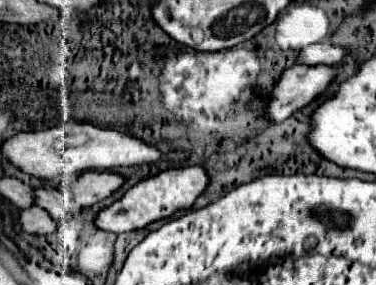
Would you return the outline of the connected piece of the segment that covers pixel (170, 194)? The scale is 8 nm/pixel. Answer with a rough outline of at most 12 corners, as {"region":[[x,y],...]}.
{"region":[[202,165],[166,169],[96,215],[112,233],[190,209],[210,185]]}

